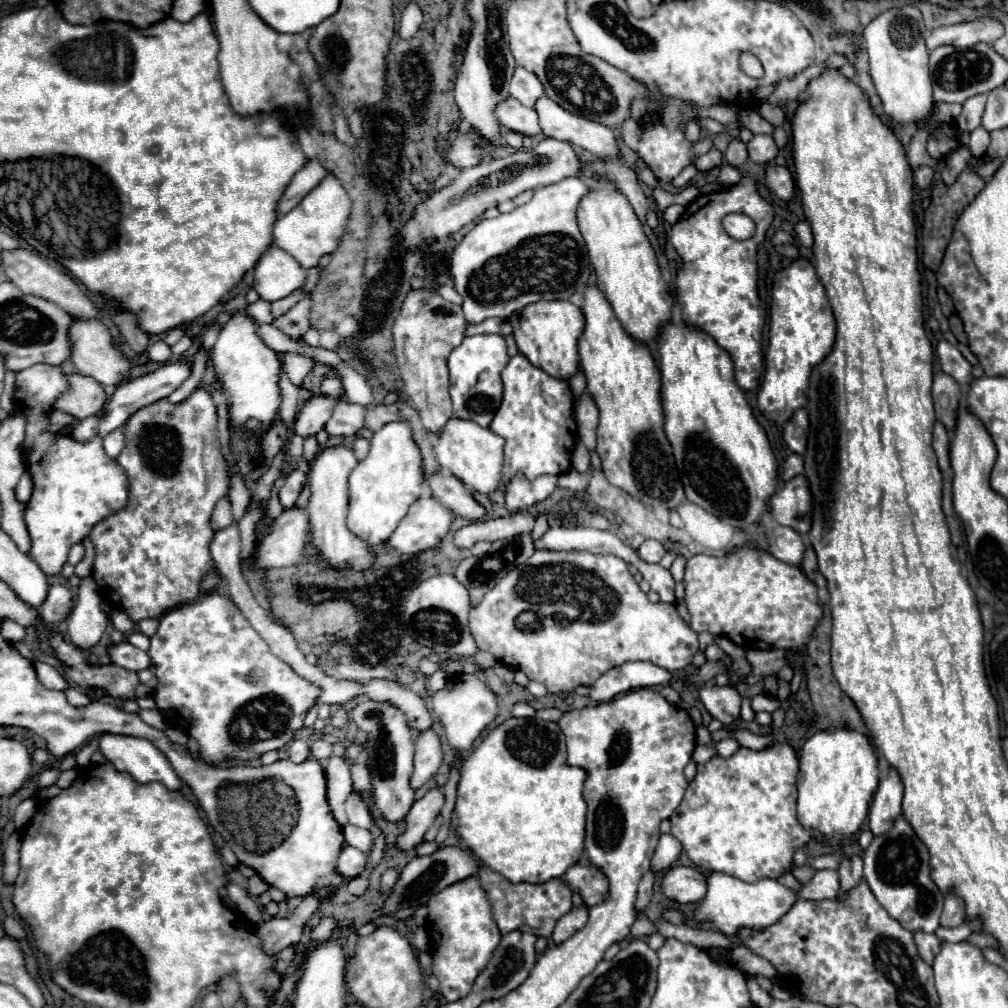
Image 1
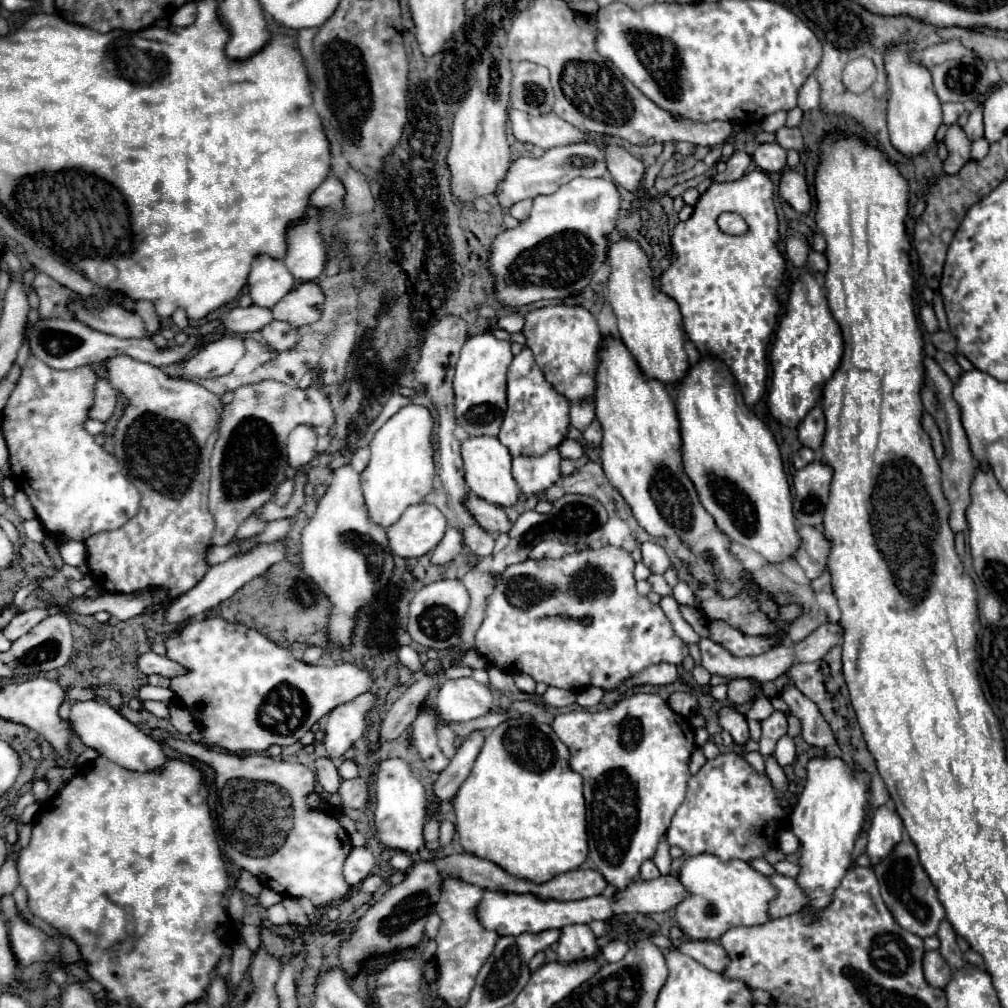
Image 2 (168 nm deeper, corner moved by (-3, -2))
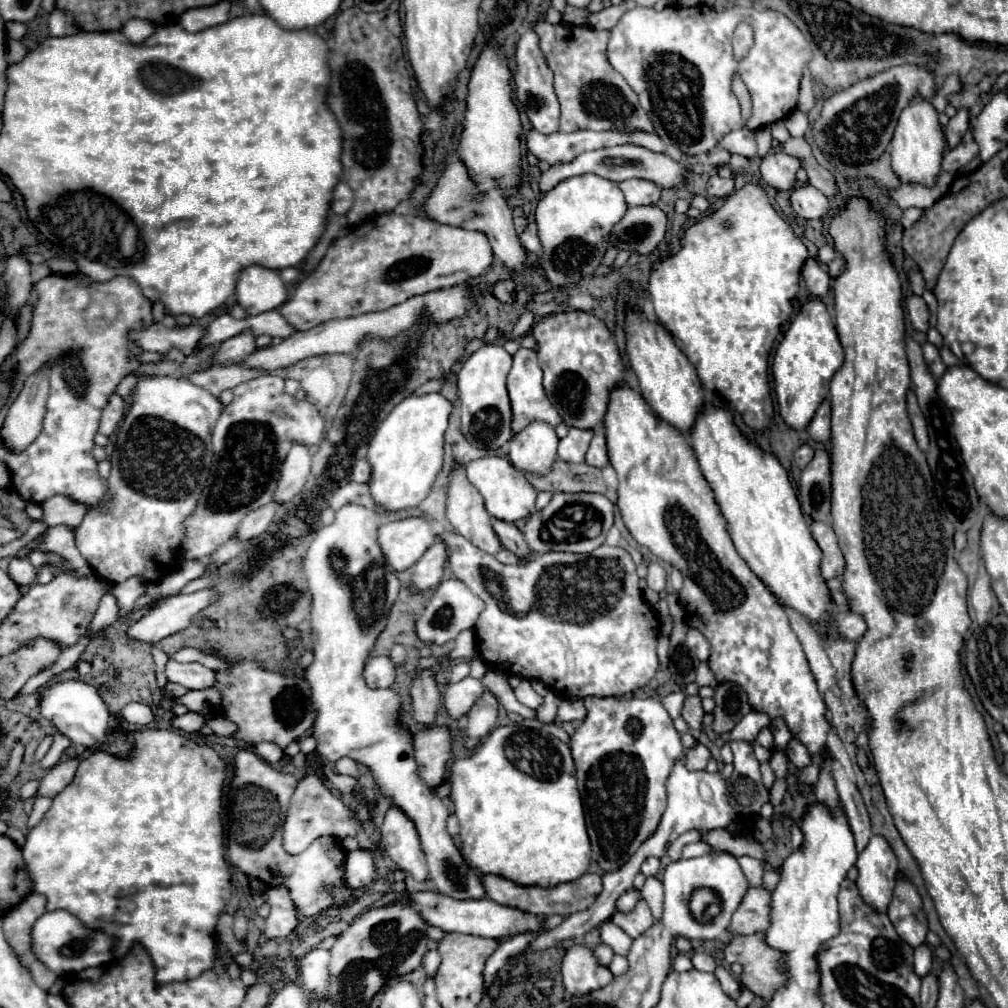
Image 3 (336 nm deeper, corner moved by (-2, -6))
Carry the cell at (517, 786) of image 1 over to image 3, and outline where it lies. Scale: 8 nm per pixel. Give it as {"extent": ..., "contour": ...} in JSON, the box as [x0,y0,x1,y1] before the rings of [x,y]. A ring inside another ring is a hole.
{"extent":[451,724,591,888],"contour":[[[519,724],[497,726],[481,746],[481,754],[455,760],[451,764],[451,798],[461,824],[463,858],[481,874],[503,876],[519,886],[553,888],[583,876],[591,862],[591,842],[587,836],[581,798],[577,792],[575,764],[571,750],[559,738],[543,730],[527,730]]]}

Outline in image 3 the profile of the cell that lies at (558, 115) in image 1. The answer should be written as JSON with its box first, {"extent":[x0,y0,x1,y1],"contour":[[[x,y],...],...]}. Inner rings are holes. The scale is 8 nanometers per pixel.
{"extent":[619,178,661,206],"contour":[[[637,178],[619,184],[629,206],[653,206],[661,198],[661,188],[653,182],[641,182]]]}

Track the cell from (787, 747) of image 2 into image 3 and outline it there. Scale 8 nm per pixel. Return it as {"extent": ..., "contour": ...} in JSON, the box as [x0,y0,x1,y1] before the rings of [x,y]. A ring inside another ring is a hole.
{"extent":[769,778,787,807],"contour":[[[785,778],[775,780],[771,790],[769,791],[770,802],[774,807],[782,802],[786,790],[787,790],[787,783]]]}

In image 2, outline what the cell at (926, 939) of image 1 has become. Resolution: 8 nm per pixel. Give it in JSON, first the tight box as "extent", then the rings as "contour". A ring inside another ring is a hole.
{"extent":[924,950,952,988],"contour":[[[928,950],[924,954],[924,976],[932,986],[938,986],[938,988],[944,988],[948,984],[952,970],[938,950]]]}

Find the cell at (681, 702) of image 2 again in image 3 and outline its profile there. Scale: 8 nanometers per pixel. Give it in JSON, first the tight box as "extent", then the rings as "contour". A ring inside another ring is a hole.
{"extent":[683,696,703,730],"contour":[[[687,696],[685,698],[685,706],[683,706],[683,718],[685,722],[695,728],[695,730],[703,730],[701,720],[703,720],[703,708],[701,708],[701,698],[699,696]]]}

